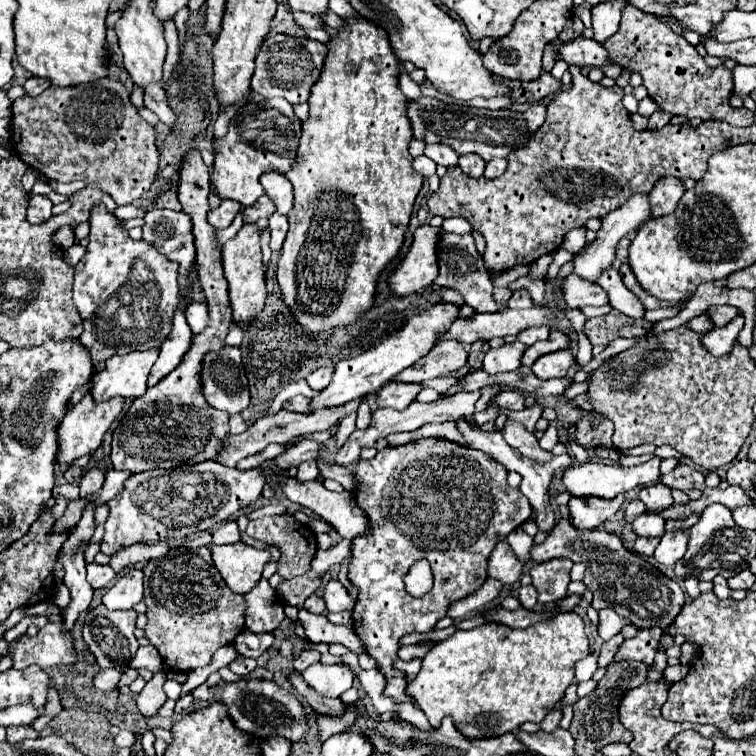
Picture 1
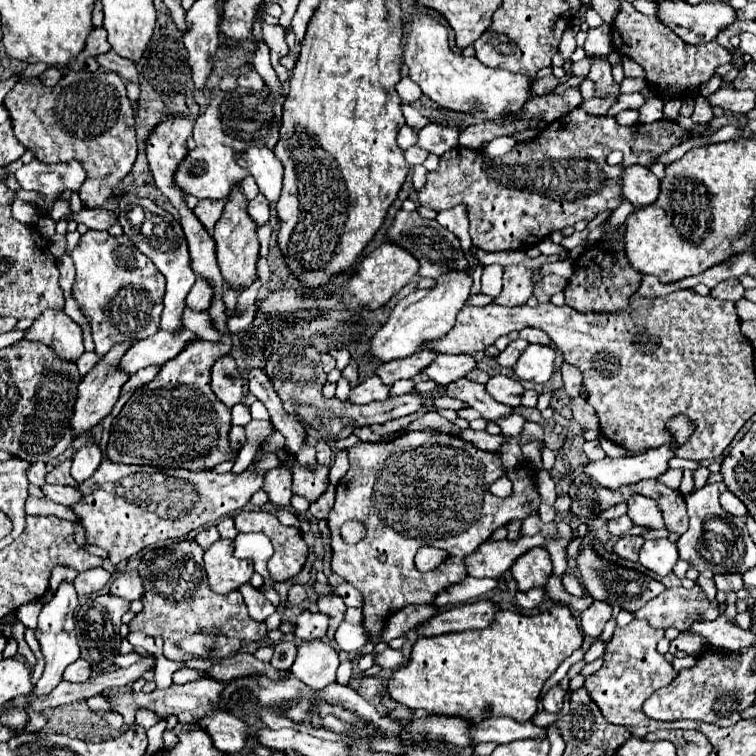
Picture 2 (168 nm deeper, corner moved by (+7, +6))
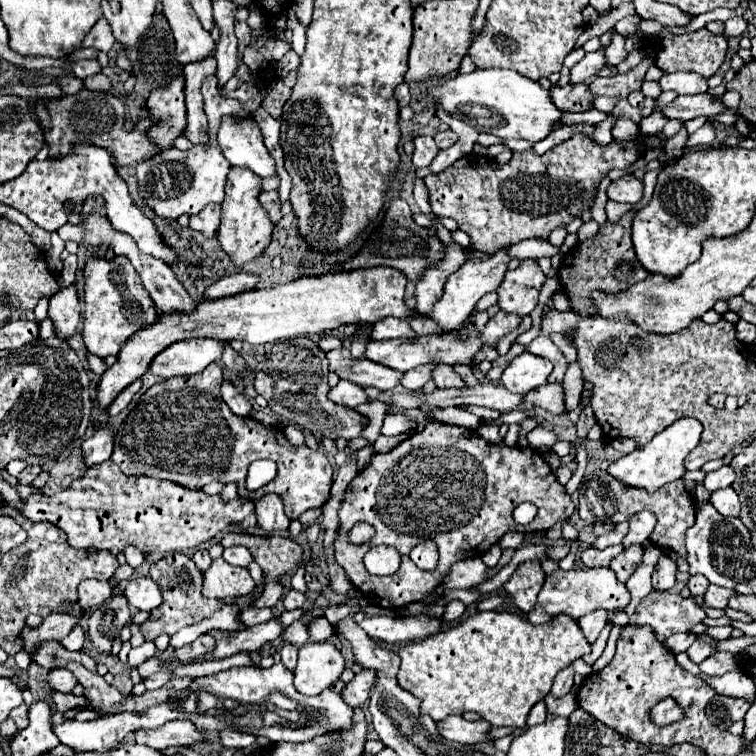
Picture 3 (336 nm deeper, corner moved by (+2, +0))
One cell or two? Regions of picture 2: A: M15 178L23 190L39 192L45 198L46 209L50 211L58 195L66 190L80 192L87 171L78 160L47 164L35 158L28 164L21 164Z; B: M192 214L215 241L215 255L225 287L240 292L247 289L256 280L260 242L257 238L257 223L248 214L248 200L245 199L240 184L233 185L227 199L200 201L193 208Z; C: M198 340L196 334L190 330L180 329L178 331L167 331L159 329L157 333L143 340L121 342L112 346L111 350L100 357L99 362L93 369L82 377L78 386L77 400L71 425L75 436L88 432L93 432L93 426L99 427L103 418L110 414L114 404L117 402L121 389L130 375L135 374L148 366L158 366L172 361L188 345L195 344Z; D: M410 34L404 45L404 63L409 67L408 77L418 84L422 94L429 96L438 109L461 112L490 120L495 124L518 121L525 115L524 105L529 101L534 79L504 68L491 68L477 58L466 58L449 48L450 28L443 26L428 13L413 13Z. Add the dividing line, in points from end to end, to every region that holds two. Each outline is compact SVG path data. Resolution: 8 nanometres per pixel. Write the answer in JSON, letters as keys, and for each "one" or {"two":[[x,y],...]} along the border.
{"A":"one","B":{"two":[[226,199],[219,216],[211,233]]},"C":{"two":[[134,341],[124,352],[120,360],[120,366],[130,374]]},"D":"one"}

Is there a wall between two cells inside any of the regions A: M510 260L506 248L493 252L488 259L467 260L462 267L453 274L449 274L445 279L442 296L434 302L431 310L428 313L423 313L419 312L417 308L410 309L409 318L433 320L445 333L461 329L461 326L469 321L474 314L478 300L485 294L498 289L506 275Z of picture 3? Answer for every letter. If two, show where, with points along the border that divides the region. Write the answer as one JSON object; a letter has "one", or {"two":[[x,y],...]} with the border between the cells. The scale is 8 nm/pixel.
{"A":"one"}

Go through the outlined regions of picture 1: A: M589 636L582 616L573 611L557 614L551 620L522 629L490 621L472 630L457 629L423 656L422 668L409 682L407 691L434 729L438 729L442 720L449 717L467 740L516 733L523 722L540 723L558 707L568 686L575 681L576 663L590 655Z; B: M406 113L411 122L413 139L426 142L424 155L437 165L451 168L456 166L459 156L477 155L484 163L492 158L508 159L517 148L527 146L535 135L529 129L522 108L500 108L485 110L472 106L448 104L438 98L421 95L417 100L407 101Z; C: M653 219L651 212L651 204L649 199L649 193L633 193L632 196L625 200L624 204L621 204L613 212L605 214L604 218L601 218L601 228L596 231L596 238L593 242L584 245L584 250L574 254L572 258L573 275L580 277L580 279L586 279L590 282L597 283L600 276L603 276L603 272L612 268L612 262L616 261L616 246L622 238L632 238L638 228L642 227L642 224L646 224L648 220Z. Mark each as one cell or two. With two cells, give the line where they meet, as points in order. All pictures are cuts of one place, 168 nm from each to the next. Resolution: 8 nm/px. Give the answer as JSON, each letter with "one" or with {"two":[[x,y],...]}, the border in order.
{"A":"one","B":{"two":[[427,145],[437,142],[444,143],[458,156]]},"C":"one"}

